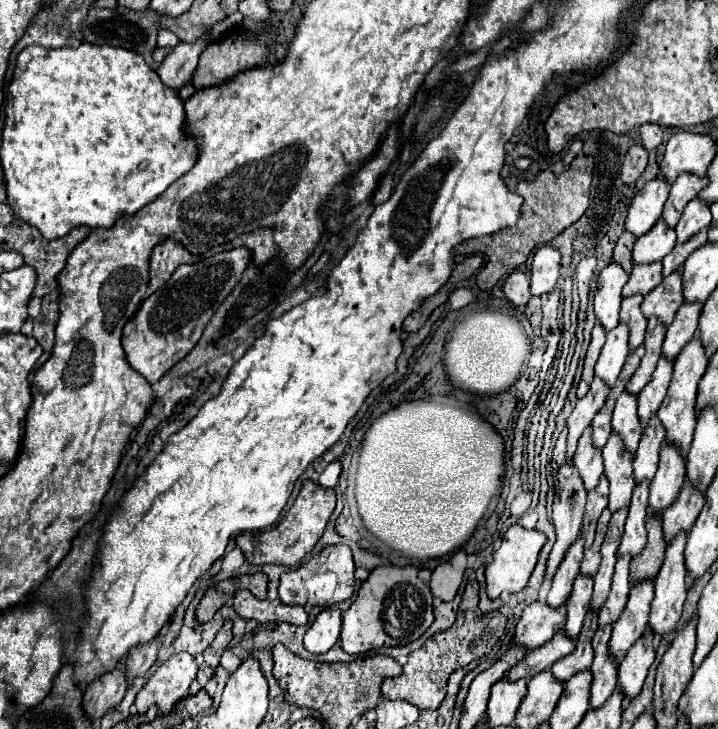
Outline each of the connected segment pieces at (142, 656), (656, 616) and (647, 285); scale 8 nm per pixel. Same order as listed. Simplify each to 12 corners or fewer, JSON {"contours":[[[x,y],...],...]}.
{"contours":[[[160,637],[132,649],[124,661],[128,681],[154,665]],[[686,531],[666,547],[654,579],[650,627],[676,629],[686,599]],[[662,261],[634,265],[622,289],[646,295],[662,281]]]}

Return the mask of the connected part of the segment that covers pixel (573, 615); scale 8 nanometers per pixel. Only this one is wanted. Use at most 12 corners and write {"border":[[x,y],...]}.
{"border":[[578,575],[566,601],[566,635],[576,637],[592,599],[592,577]]}

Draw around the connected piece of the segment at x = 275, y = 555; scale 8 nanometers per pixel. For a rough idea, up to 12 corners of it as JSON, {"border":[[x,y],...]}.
{"border":[[304,481],[276,527],[242,533],[252,565],[294,567],[322,537],[334,489]]}

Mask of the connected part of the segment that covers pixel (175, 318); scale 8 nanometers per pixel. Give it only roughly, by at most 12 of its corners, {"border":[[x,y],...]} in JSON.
{"border":[[250,249],[180,265],[124,325],[128,365],[156,383],[202,337]]}

